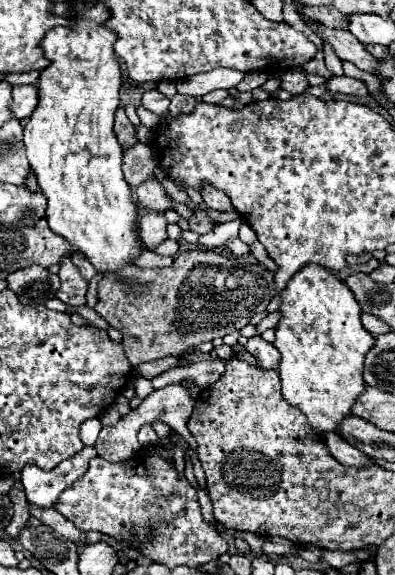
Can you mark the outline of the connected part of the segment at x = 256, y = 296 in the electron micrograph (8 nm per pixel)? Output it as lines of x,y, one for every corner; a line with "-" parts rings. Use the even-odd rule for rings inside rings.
190,250
176,254
172,266
146,268
140,272
140,278
144,278
144,282
152,282
152,286
148,286
148,294
124,294
124,290
120,290
112,278
102,278
98,282
98,304
94,308
112,328
122,332
124,354
132,366
140,366
146,360
160,360
166,356
190,356
198,344
212,342
216,336
224,338
226,334
244,328
254,314
266,312
266,306
276,292
274,274
262,264
230,260
222,252
214,250

